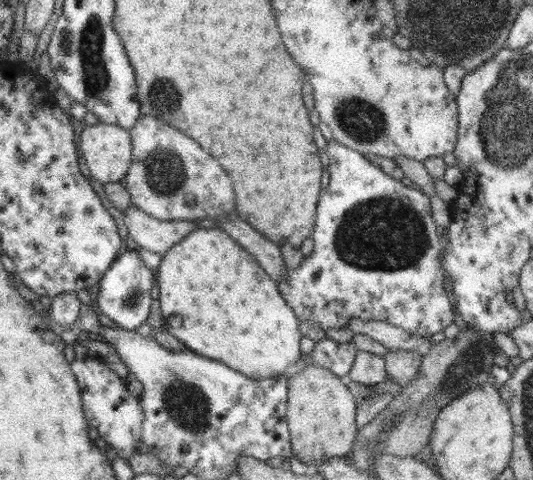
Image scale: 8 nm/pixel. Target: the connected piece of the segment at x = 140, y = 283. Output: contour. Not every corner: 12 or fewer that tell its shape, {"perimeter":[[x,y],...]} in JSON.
{"perimeter":[[127,249],[100,280],[94,305],[126,330],[146,323],[152,269]]}

